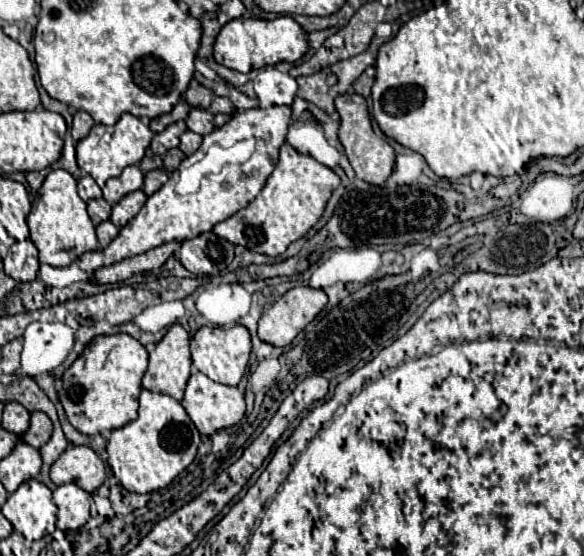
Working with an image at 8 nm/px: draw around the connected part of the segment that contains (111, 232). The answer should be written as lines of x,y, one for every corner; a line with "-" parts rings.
101,222
99,226
97,226
97,238
99,238
99,244
101,244
101,248
105,248
115,236
117,236
117,232
119,232
119,228
113,224
113,222

